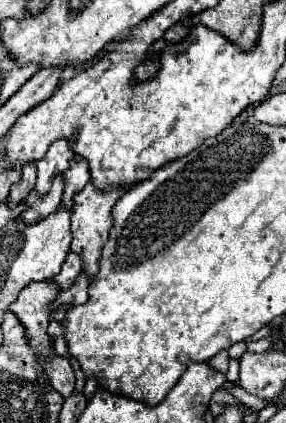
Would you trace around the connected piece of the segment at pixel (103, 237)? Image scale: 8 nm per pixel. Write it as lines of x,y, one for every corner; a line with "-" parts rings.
92,182
86,184
82,192
74,196
74,214
72,214
72,246
70,250
78,252
84,262
84,270
92,276
98,274
98,260
100,260
100,250
104,248
104,242
108,242
108,234
112,228
112,210
114,202
124,194
124,190
96,190

